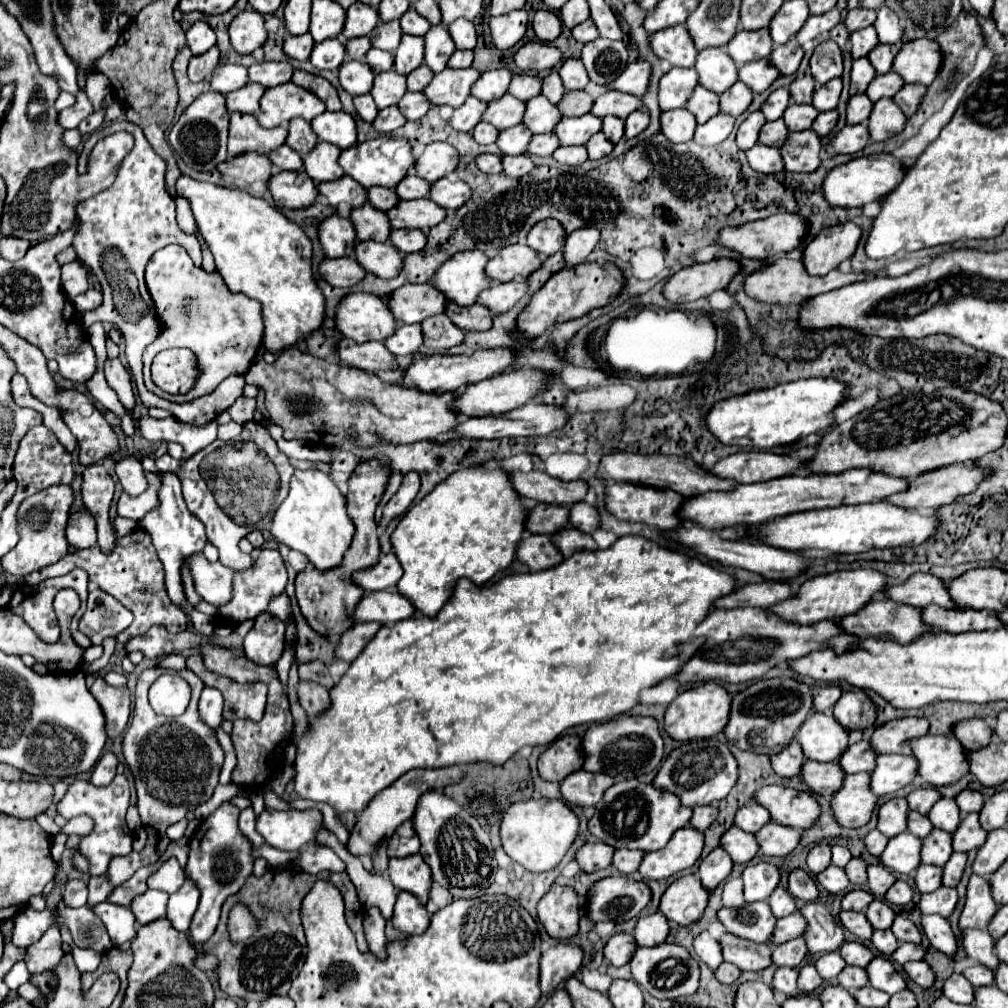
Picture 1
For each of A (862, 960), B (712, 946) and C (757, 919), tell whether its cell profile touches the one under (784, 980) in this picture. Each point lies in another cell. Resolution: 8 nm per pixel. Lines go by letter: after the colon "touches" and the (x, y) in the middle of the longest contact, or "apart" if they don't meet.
A: apart
B: apart
C: apart

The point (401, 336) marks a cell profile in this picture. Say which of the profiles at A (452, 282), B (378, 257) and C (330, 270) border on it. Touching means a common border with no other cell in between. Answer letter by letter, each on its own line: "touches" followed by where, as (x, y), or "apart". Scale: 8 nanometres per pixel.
A: apart
B: apart
C: apart

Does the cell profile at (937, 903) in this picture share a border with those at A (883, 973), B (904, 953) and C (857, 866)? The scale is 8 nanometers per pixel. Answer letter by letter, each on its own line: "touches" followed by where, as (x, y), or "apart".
A: apart
B: apart
C: apart

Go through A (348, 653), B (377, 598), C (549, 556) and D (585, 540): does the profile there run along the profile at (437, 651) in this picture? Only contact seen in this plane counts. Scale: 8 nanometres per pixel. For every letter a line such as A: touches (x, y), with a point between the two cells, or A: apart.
A: touches (366, 644)
B: touches (398, 621)
C: touches (547, 568)
D: touches (580, 550)

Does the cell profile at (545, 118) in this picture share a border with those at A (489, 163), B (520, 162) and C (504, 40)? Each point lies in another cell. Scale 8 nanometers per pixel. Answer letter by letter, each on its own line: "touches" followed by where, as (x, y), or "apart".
A: apart
B: apart
C: apart

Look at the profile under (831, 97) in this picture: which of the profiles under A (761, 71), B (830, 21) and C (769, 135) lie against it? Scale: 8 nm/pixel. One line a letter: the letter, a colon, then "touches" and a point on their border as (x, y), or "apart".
A: apart
B: apart
C: apart

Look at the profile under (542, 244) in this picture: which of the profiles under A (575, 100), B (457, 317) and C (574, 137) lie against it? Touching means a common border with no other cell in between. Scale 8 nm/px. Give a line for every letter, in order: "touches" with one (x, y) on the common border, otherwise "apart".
A: apart
B: apart
C: apart

